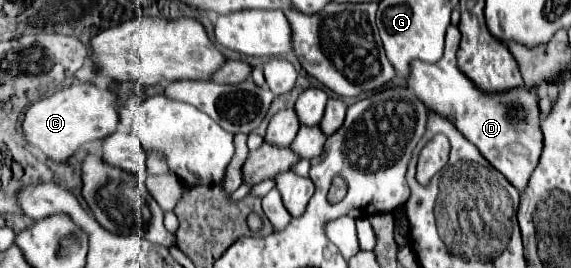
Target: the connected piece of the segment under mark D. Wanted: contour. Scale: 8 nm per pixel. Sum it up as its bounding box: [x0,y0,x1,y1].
[407,26,543,192]

